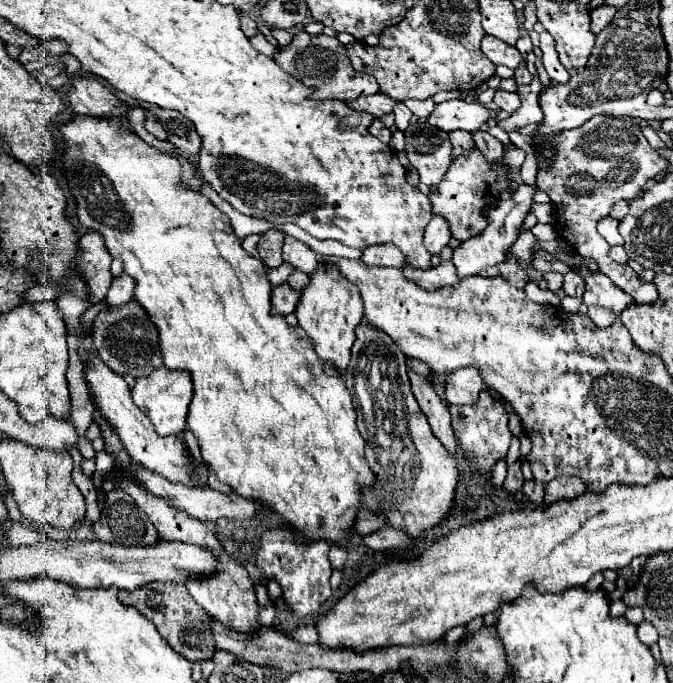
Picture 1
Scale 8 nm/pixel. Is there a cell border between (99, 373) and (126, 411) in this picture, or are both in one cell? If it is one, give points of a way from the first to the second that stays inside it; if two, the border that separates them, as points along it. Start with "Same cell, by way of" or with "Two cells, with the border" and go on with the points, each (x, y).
Same cell, by way of (123, 412)

